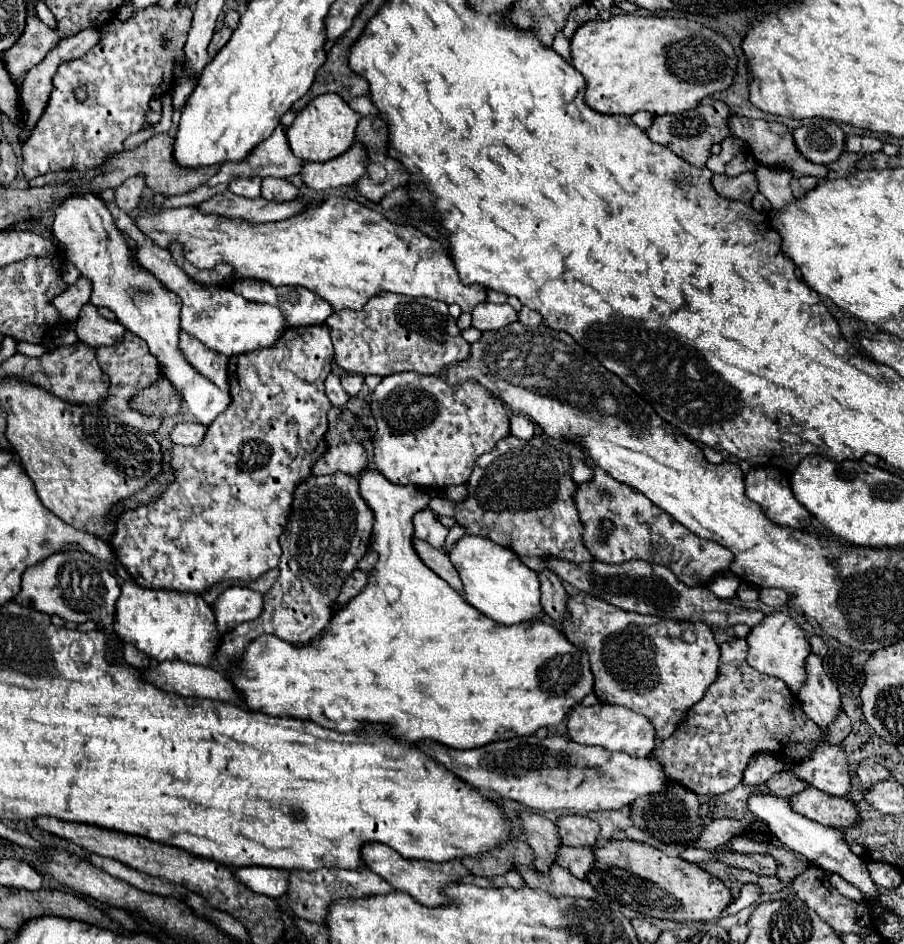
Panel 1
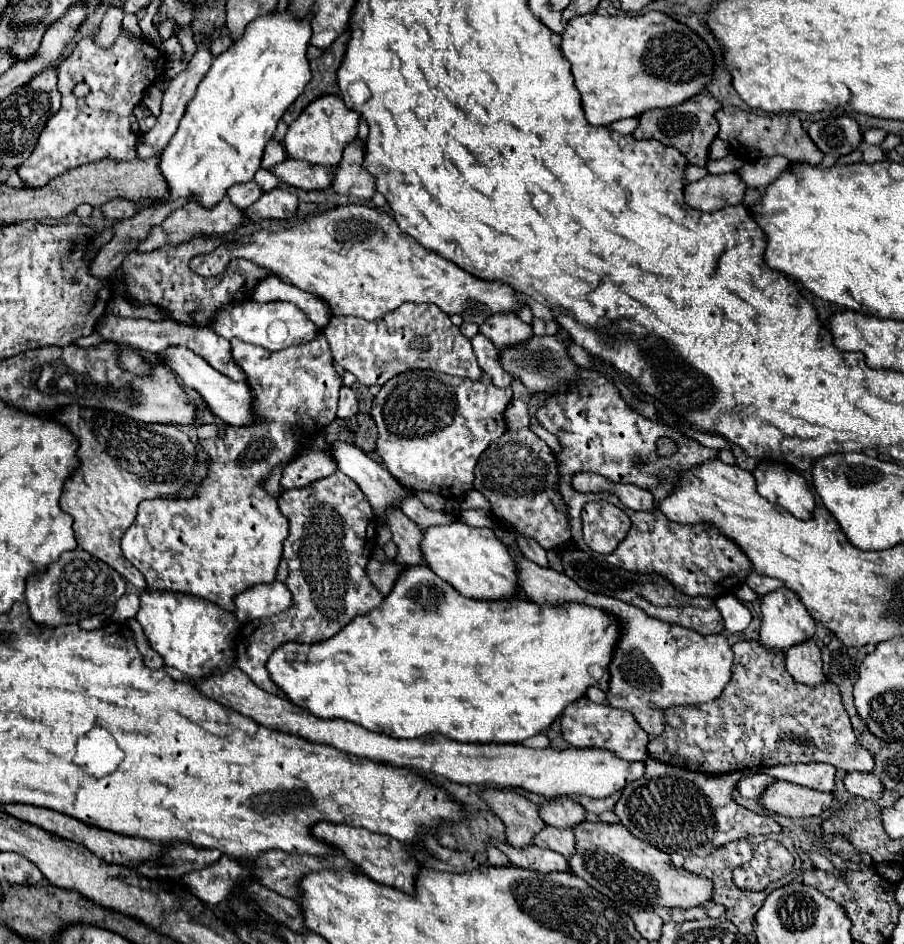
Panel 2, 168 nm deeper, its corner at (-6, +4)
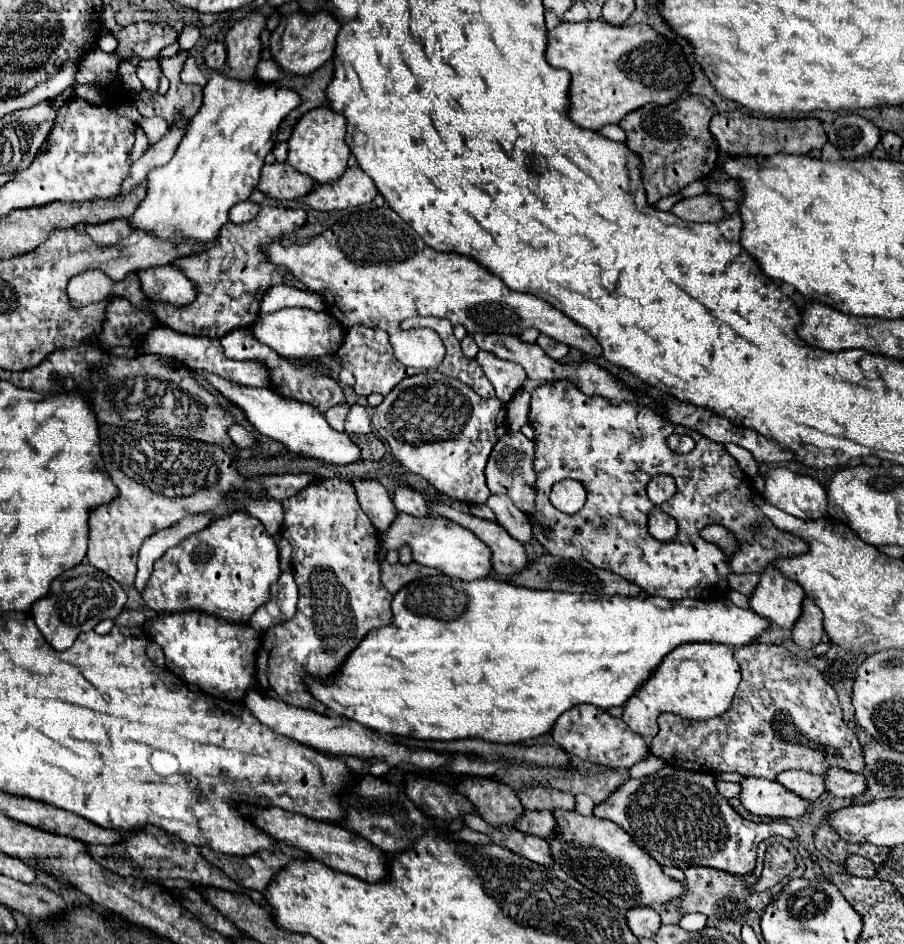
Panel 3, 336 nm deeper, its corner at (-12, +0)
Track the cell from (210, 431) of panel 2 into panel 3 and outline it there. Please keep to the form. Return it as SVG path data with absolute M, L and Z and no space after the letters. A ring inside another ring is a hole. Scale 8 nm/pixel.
M233 424L227 432L229 432L229 438L233 440L233 444L237 444L239 448L249 448L255 442L255 438L243 426L239 426L239 424Z

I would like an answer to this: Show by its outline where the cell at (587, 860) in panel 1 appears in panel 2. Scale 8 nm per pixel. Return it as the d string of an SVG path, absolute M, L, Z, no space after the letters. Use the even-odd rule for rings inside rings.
M545 826L541 832L535 834L535 844L539 848L555 850L555 852L563 854L565 858L575 852L575 836L573 836L573 832L569 828Z

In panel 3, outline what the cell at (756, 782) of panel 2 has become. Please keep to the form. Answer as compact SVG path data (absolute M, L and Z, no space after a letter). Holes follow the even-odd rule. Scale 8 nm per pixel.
M719 780L717 790L719 790L725 798L739 798L739 794L741 794L741 786L735 784L735 782L723 782L723 780Z

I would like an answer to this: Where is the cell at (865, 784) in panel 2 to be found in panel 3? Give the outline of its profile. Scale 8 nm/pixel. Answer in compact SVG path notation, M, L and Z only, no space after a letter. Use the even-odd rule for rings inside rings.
M831 768L827 772L825 784L831 794L841 796L841 798L857 798L867 788L863 774L855 774L849 770L837 770L837 768Z

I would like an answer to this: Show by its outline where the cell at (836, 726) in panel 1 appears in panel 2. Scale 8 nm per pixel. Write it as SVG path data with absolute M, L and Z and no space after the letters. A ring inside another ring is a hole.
M741 640L733 644L733 654L733 678L717 700L699 706L671 706L663 710L665 730L661 736L653 738L647 744L651 758L705 774L727 774L747 768L779 766L793 762L823 762L845 772L873 770L873 756L857 742L849 716L841 704L839 688L833 682L827 680L819 686L805 686L795 682L785 668L785 654L771 648L767 650L761 642Z

